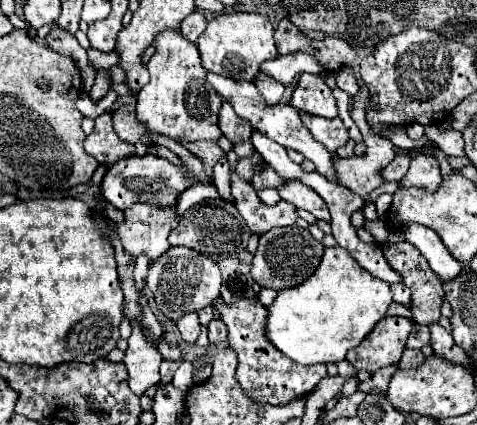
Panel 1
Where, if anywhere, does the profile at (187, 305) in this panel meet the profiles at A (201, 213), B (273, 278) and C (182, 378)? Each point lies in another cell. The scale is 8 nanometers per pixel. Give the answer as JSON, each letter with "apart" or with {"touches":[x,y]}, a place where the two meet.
{"A":{"touches":[198,252]},"B":"apart","C":"apart"}

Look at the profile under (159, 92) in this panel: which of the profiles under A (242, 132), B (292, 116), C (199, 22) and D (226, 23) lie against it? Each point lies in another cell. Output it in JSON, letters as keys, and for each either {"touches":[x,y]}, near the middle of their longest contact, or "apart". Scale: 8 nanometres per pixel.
{"A":{"touches":[218,119]},"B":{"touches":[212,87]},"C":{"touches":[186,38]},"D":{"touches":[200,57]}}

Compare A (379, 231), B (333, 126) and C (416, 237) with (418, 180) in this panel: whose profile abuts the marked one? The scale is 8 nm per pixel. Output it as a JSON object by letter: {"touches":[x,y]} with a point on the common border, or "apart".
{"A":"apart","B":"apart","C":"apart"}

